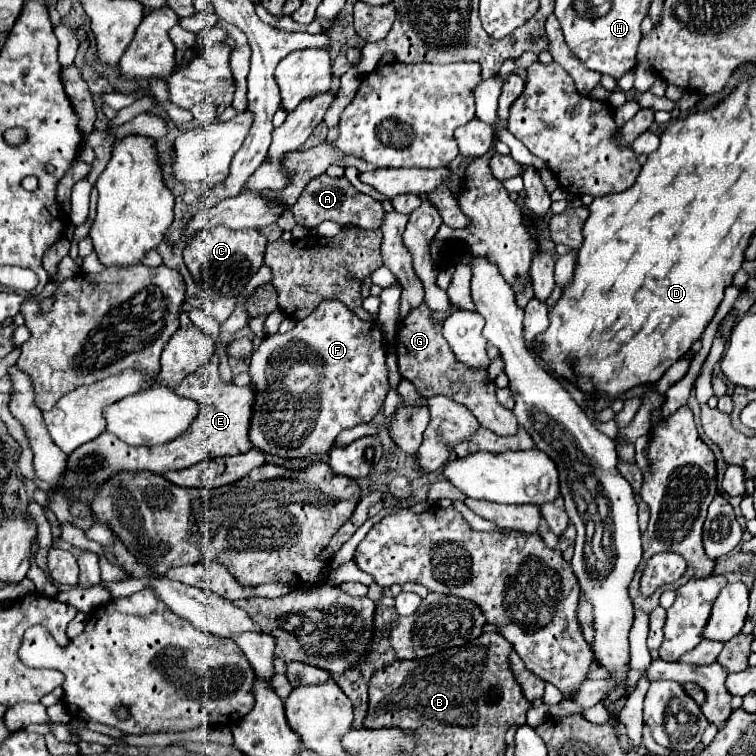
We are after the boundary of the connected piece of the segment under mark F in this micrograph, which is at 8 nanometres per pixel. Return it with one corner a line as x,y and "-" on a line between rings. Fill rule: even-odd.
320,302
304,320
296,322
288,334
268,336
252,354
250,378
254,386
254,406
248,438
254,448
280,458
314,458
334,448
336,436
358,424
370,422
382,408
390,390
386,368
386,342
376,322
364,322
342,302

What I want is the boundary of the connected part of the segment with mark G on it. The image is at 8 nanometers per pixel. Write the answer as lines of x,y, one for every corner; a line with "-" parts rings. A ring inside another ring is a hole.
422,304
410,314
410,318
404,318
400,322
396,352
400,376
404,380
410,380
416,386
416,390
426,398
442,394
464,404
476,416
478,424
482,428
492,430
496,436
514,436
518,432
516,416
512,414
512,410
506,410
496,402
496,386
484,386
486,372
464,370
464,366
460,366
456,358
452,358
452,350
448,350
448,344
442,336
442,326
430,318
428,306

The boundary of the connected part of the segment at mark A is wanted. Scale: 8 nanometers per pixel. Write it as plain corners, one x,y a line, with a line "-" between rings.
322,174
320,178
314,178
304,192
300,194
298,202
292,206
292,214
300,226
312,228
318,226
324,220
332,220
340,226
358,226
358,228
380,228
384,210
382,204
366,194
360,194
354,190
354,186
342,176
342,178
332,178
328,174

